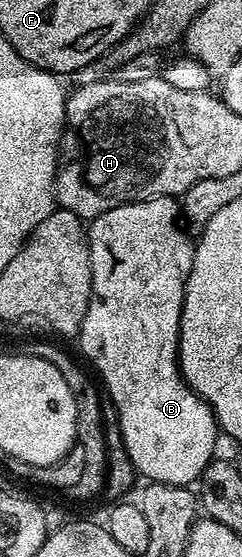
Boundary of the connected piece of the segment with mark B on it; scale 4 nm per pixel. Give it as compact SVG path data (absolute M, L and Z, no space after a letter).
M160 195L154 199L144 199L134 203L124 203L115 209L107 209L99 218L92 220L87 227L87 238L89 241L89 256L91 257L91 273L93 274L93 296L87 309L87 317L83 317L81 334L81 351L93 362L92 370L101 374L101 379L105 382L104 390L115 401L115 409L119 409L119 425L123 429L123 445L131 457L134 469L142 480L150 483L166 483L176 487L189 487L200 480L201 474L205 472L208 463L212 463L215 458L213 450L217 447L217 435L219 428L217 418L213 416L213 411L207 403L197 396L185 384L185 379L181 375L181 365L177 357L177 346L181 340L181 310L185 300L185 286L187 277L191 273L193 264L193 252L195 250L194 240L189 240L190 232L183 226L183 216L176 198L168 195Z

